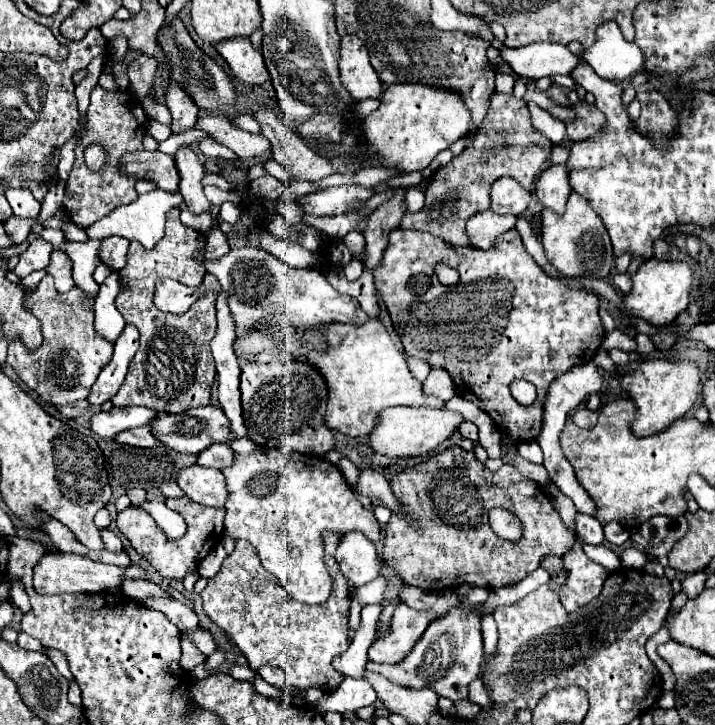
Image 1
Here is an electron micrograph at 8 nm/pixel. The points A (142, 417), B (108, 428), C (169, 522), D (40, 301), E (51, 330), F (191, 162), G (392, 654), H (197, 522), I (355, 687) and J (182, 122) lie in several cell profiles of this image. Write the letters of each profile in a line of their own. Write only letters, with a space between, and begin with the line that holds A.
A B
C
D E
F
G
H
I
J

